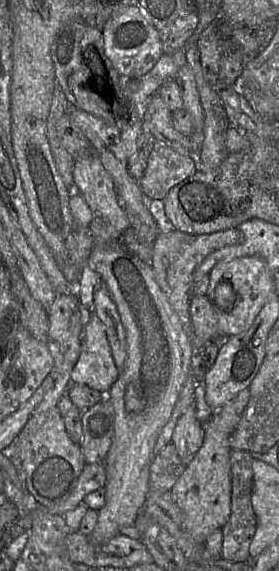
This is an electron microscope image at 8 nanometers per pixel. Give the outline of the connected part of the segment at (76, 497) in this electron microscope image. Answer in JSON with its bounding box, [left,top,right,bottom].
[38,463,106,515]

